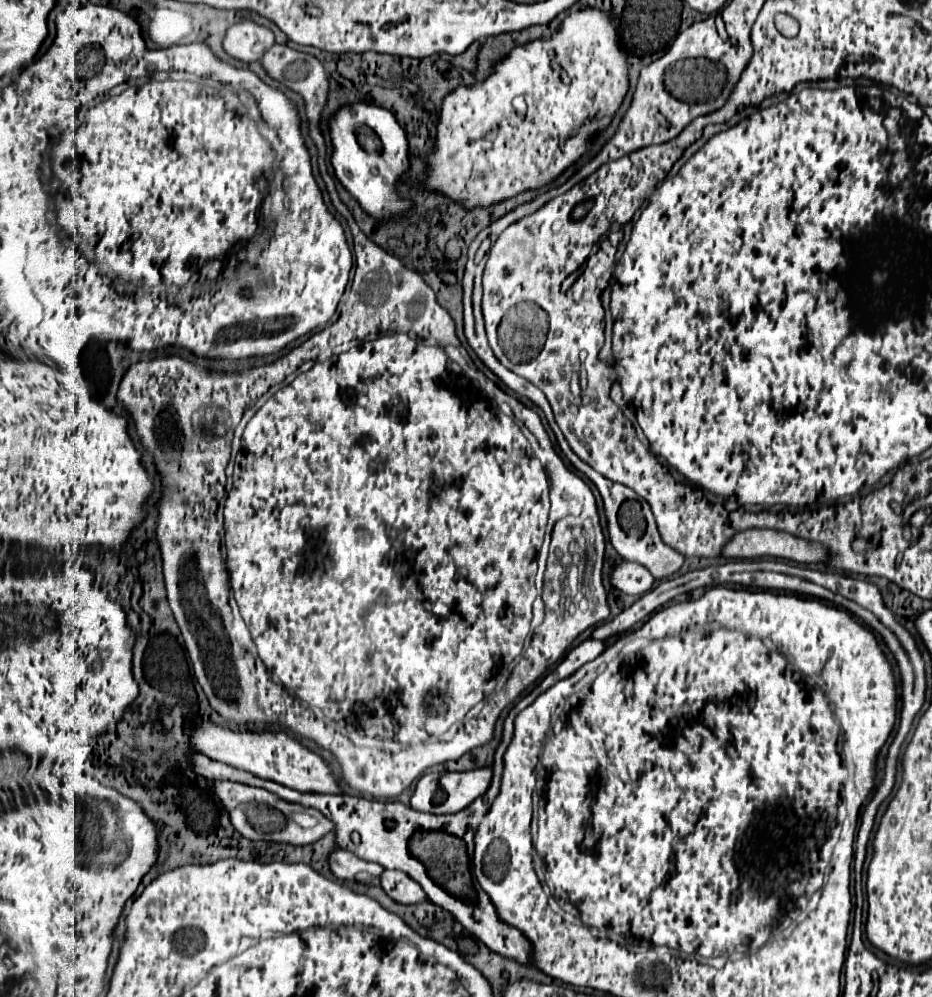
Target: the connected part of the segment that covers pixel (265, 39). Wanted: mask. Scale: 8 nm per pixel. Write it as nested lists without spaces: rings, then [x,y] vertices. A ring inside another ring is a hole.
[[[242,21],[232,25],[224,37],[222,49],[238,61],[258,61],[274,45],[270,29],[256,25],[254,21]]]

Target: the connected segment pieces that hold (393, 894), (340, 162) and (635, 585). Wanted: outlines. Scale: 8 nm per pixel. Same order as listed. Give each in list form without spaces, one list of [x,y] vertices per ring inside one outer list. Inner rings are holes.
[[[384,869],[380,875],[380,885],[386,891],[386,895],[400,905],[412,905],[426,899],[426,893],[420,889],[420,885],[400,871]]]
[[[352,103],[352,105],[340,107],[330,117],[328,129],[330,129],[330,141],[332,141],[330,163],[334,167],[334,175],[348,189],[348,193],[362,205],[362,209],[368,211],[378,221],[406,213],[408,201],[396,195],[396,185],[402,173],[408,171],[408,141],[406,141],[404,129],[396,123],[394,115],[376,105]],[[356,125],[368,125],[380,137],[382,141],[380,153],[366,153],[358,145],[356,135],[354,135]]]
[[[622,560],[610,571],[610,583],[626,595],[642,595],[650,591],[655,579],[642,565]]]

